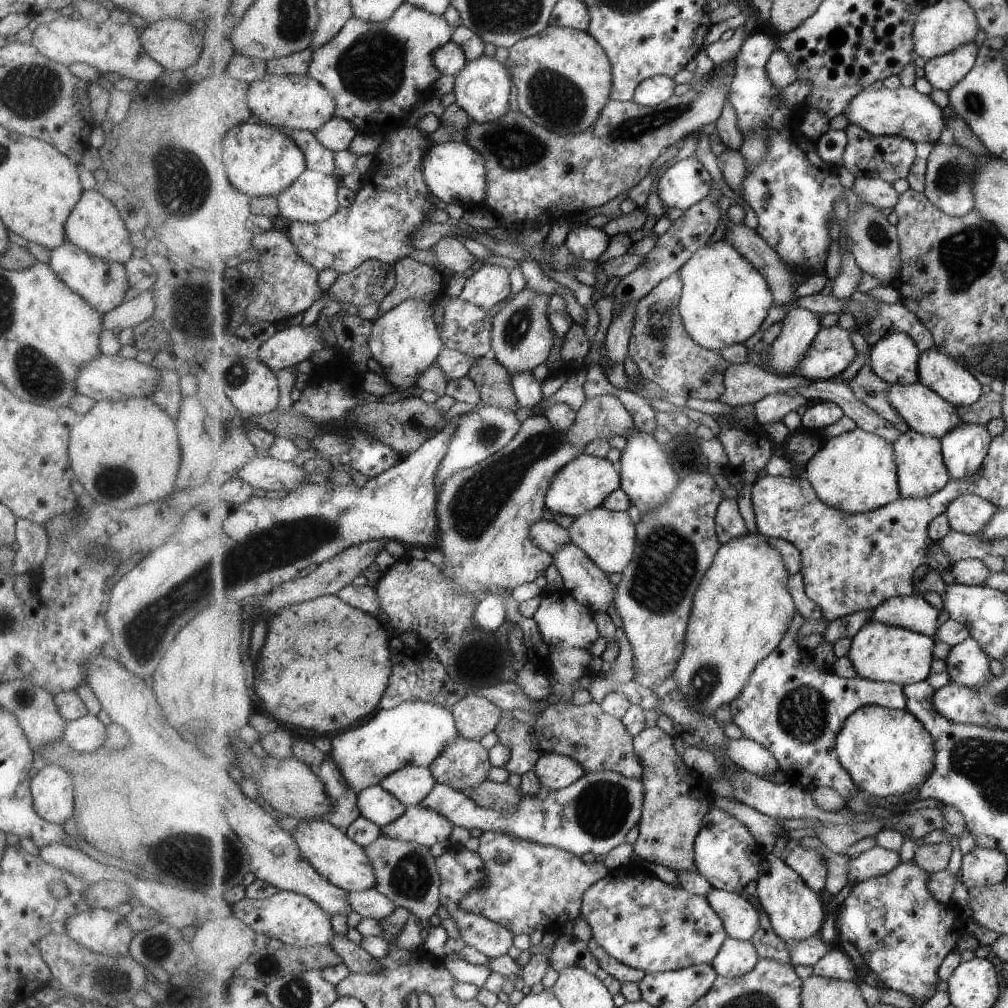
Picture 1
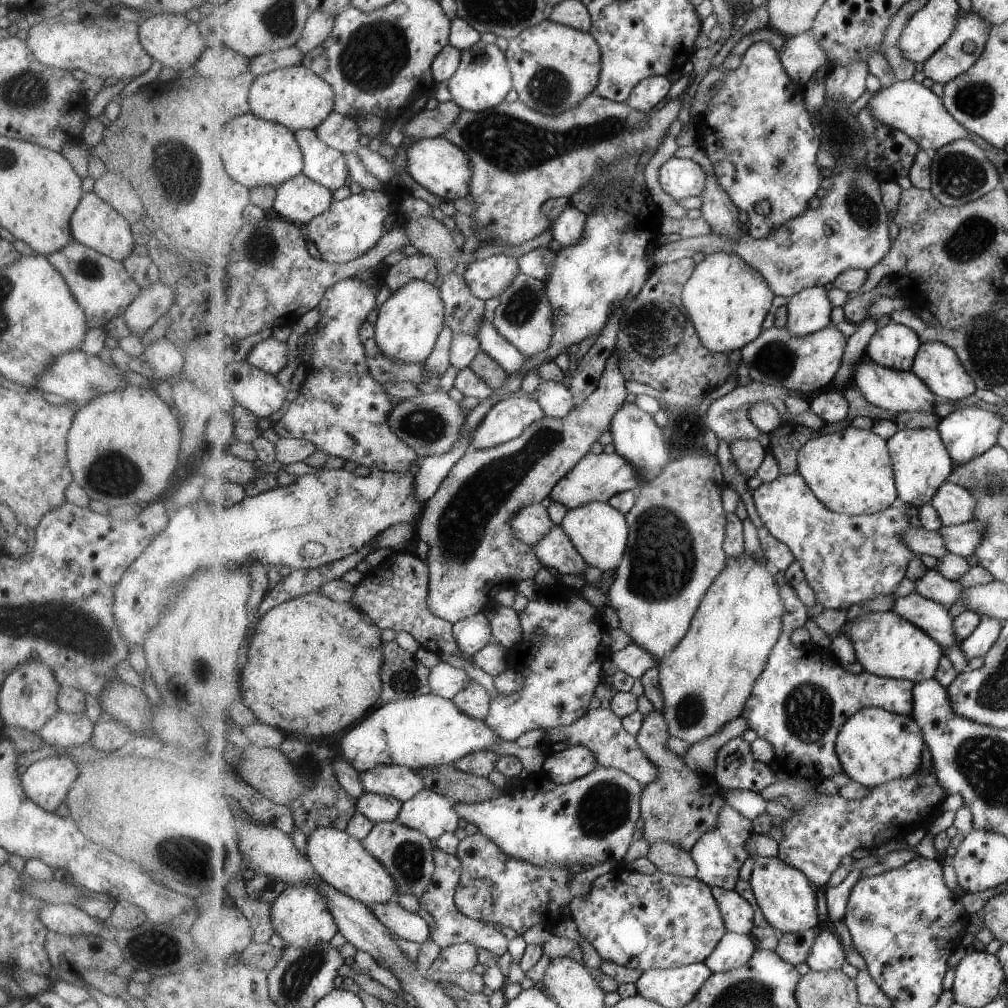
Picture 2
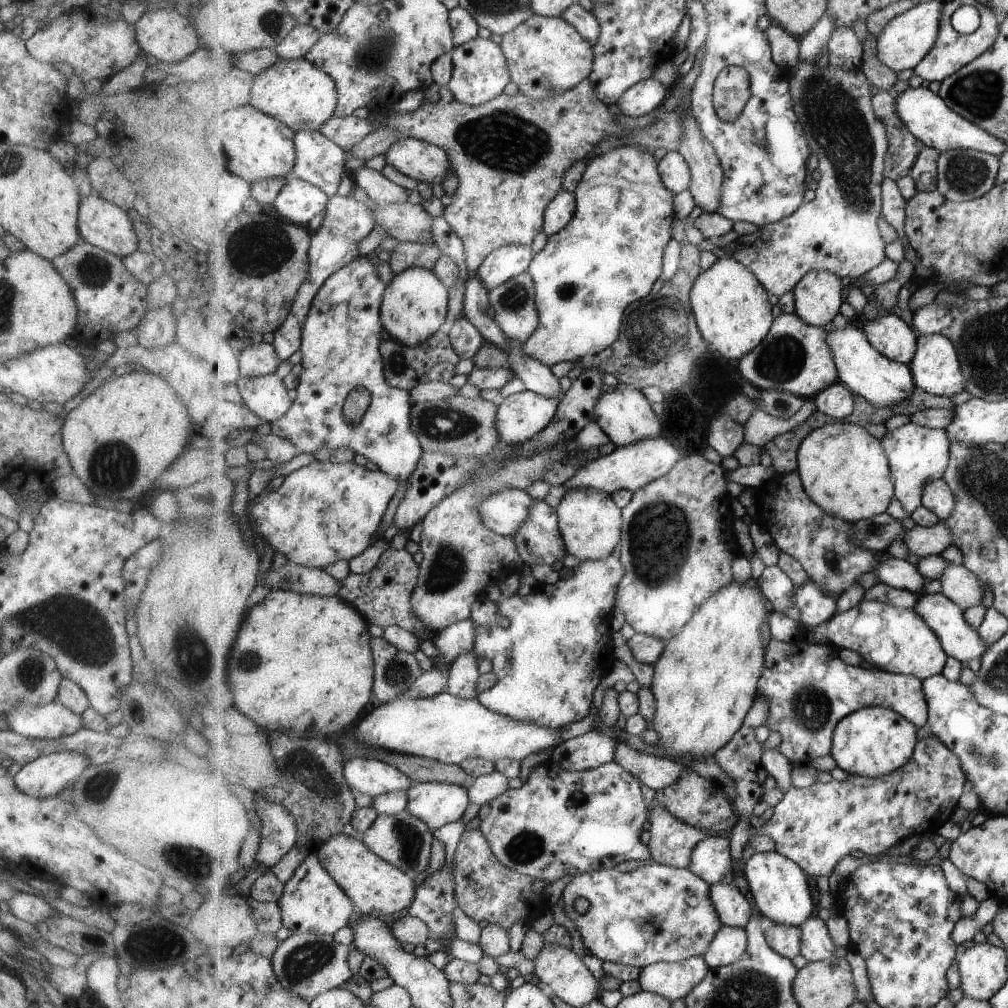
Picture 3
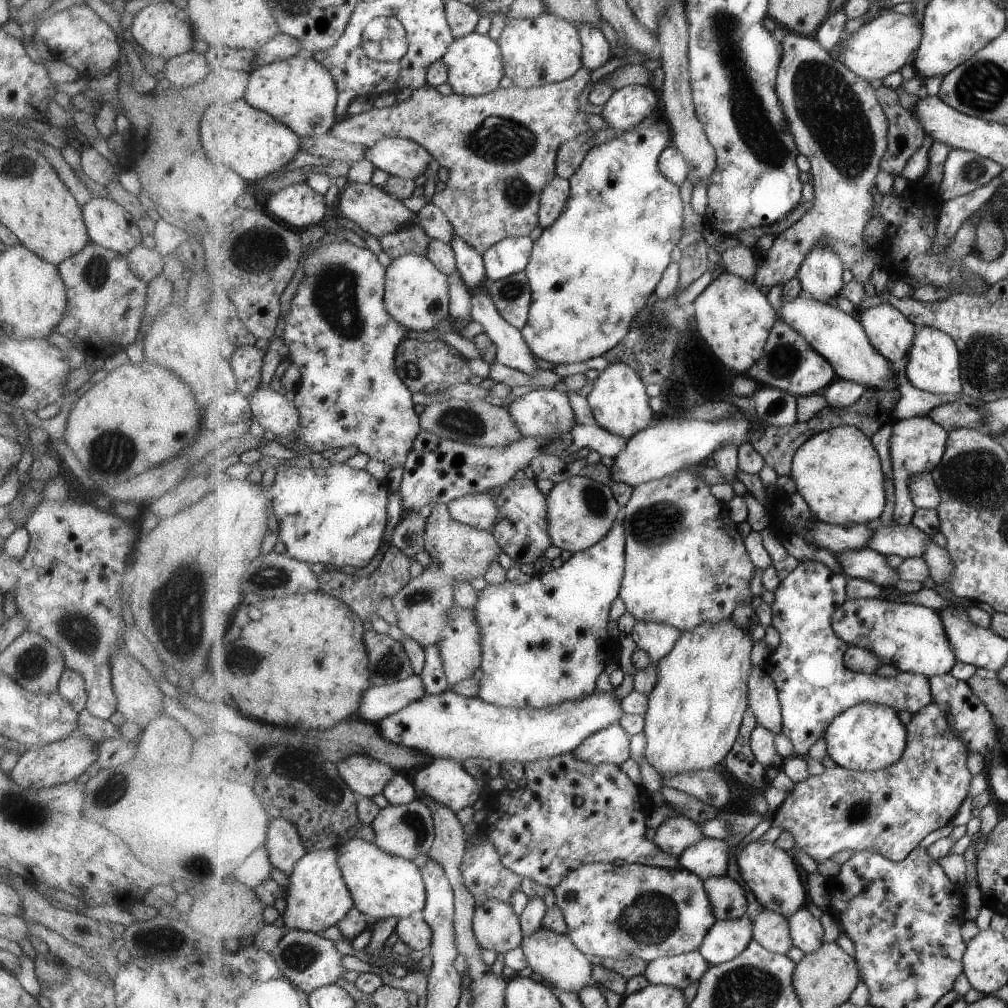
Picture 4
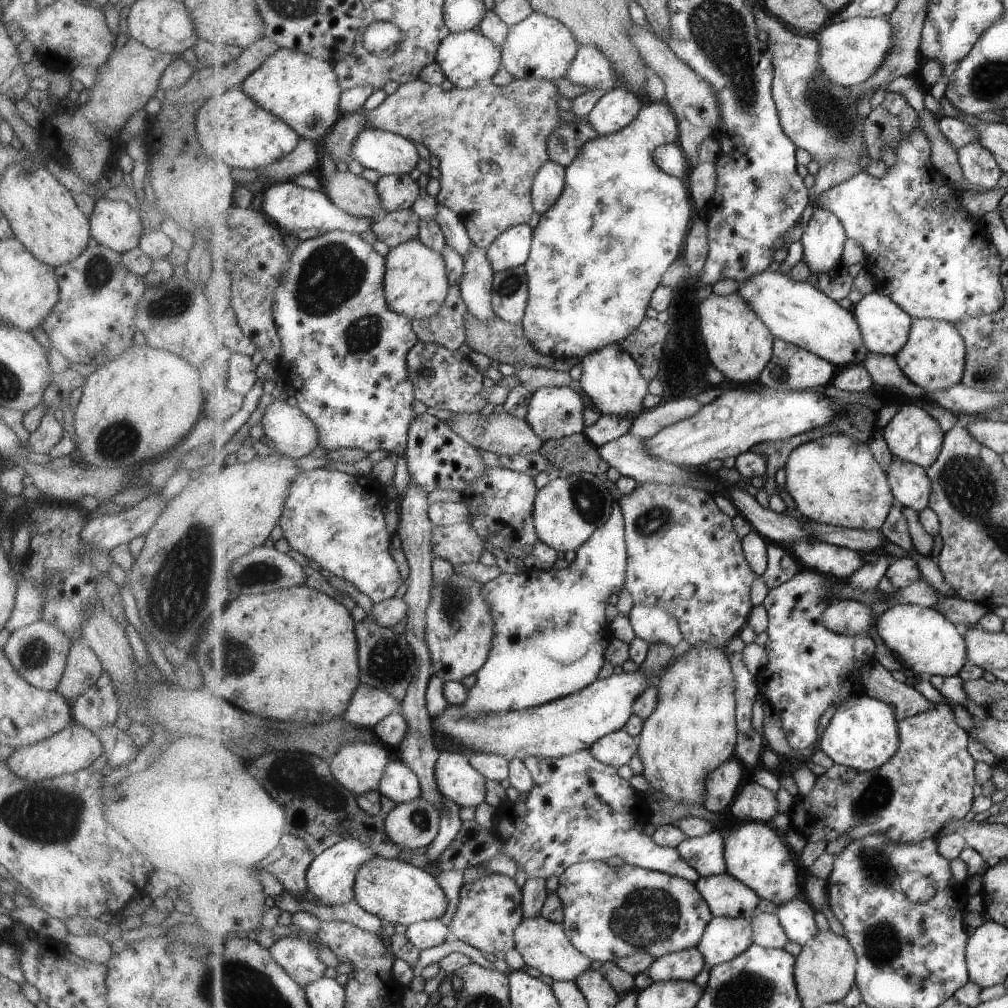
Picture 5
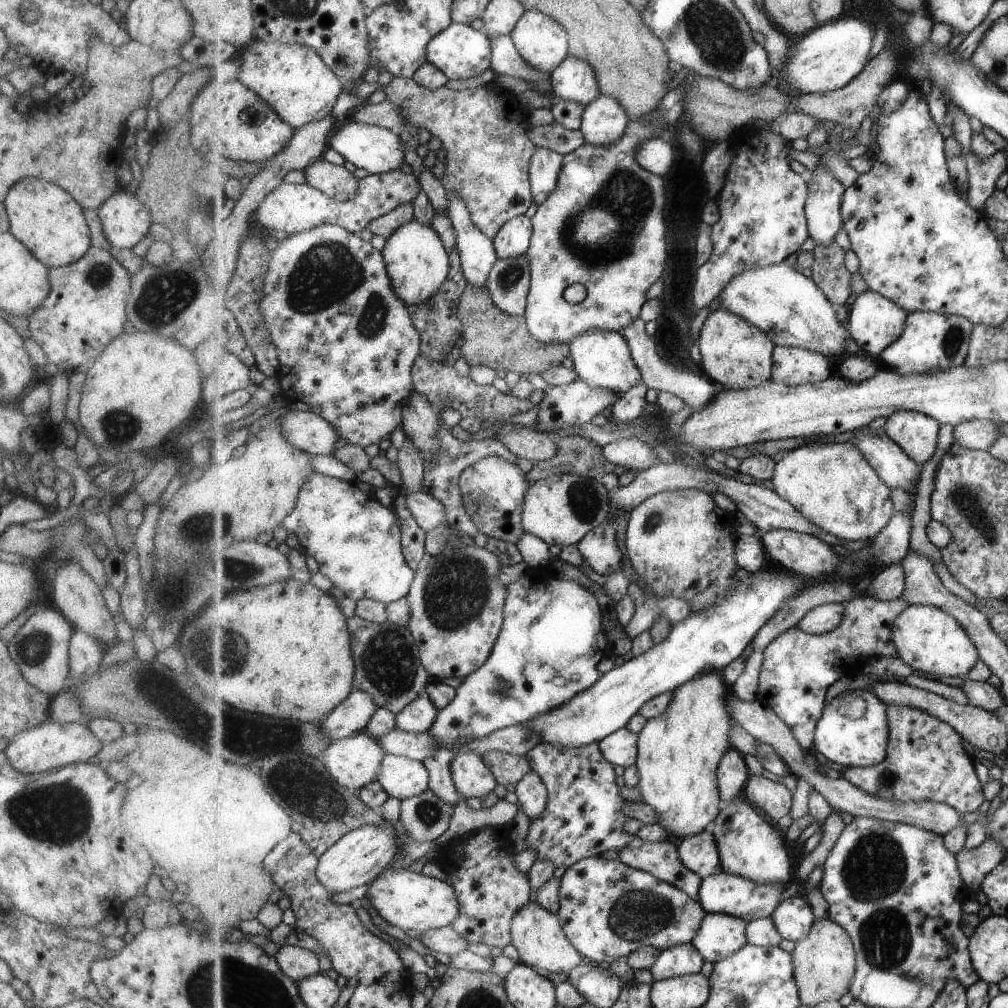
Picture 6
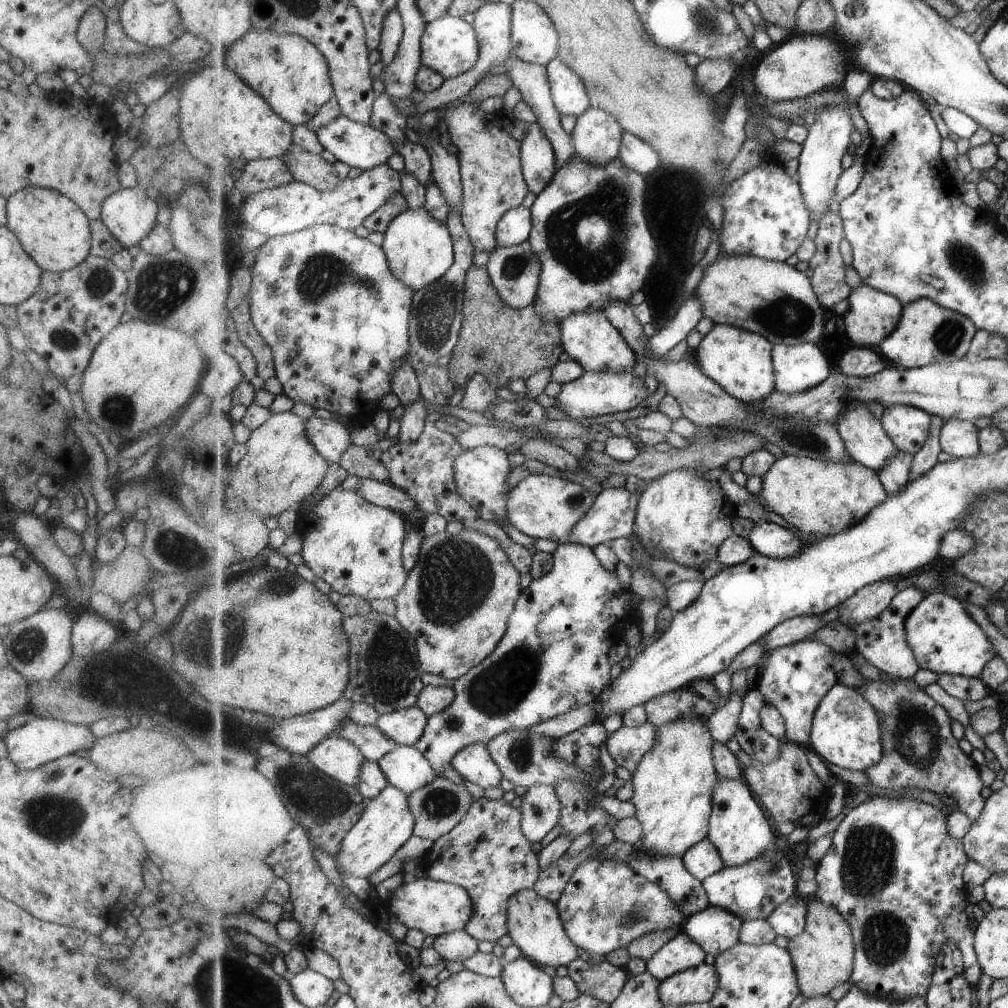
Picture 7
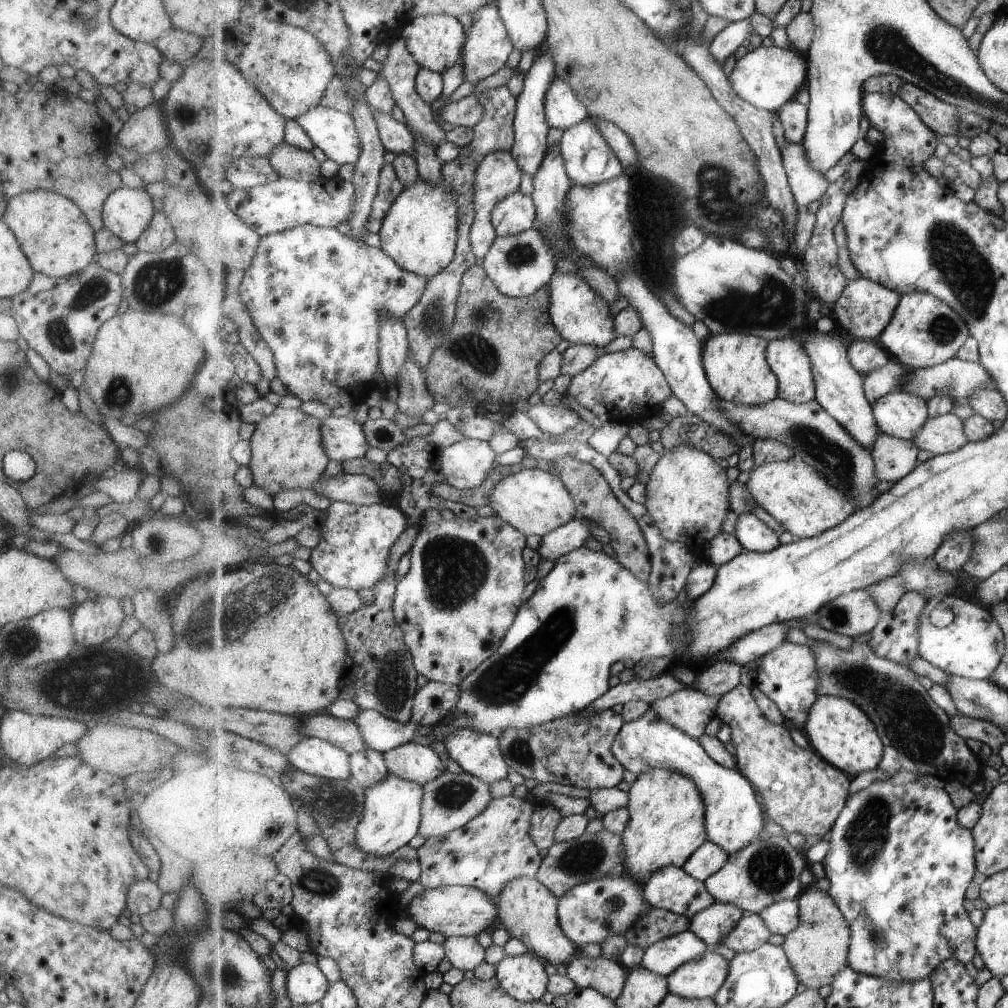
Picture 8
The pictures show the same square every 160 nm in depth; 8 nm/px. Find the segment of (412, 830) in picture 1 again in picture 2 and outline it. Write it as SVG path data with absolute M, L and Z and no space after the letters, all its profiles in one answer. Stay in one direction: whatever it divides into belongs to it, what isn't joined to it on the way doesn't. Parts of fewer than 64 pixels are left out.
M425 788L415 798L404 802L396 821L437 842L442 834L457 830L459 817L451 798Z

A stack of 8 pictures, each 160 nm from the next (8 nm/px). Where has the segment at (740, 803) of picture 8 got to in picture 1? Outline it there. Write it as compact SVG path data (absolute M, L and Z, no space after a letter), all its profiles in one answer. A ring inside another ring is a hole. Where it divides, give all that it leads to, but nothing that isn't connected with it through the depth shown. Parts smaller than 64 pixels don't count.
M544 753L537 761L534 772L541 786L553 790L564 789L584 776L584 766L574 758L557 753ZM769 853L760 866L757 897L763 910L768 912L777 934L789 944L804 941L819 935L823 922L827 918L825 904L816 890L805 882L805 879L786 861Z

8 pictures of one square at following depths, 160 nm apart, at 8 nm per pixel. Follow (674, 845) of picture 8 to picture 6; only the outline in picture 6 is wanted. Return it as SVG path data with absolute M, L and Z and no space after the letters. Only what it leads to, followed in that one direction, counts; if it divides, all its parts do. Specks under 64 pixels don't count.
M707 671L695 675L679 685L674 691L671 704L660 717L648 719L645 728L638 734L638 761L640 783L638 784L643 802L658 812L658 822L668 832L670 840L679 842L689 835L696 835L711 828L723 809L720 797L718 770L724 754L733 748L730 741L732 716L728 710L730 687L721 671Z

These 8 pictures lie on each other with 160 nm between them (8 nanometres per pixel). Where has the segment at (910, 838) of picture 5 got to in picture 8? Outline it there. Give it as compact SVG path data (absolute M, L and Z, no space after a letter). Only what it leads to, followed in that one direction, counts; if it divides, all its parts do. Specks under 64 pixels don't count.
M813 640L811 647L816 654L818 664L818 695L833 695L846 698L860 706L878 726L881 740L884 742L884 757L879 763L879 769L890 776L906 770L917 777L933 775L946 781L958 780L969 786L983 777L984 765L968 745L968 740L958 735L950 725L947 712L935 704L929 696L928 687L919 682L918 674L907 665L882 657L866 642L852 642L848 649L841 650L824 640Z

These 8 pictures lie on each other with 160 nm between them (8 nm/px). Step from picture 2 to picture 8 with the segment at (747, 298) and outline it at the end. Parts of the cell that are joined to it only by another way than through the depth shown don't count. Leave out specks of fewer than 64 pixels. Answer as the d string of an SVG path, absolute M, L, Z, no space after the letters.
M712 333L704 341L707 378L721 399L751 406L779 397L778 376L768 361L768 339L739 333Z

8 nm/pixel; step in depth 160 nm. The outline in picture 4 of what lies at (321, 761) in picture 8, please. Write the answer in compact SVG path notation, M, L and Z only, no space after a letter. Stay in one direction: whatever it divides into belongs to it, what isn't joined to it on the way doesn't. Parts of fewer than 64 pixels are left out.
M351 755L338 763L341 776L360 798L373 798L384 792L385 787L396 776L390 765L372 756Z

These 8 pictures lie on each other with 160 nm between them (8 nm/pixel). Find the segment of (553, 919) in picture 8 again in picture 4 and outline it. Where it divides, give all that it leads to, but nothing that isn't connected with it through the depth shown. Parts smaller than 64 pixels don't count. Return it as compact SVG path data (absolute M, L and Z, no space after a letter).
M542 927L531 937L525 937L521 946L523 946L532 970L540 974L543 980L551 986L555 985L563 990L579 994L593 982L594 965L591 964L591 957L582 953L569 935L562 935Z

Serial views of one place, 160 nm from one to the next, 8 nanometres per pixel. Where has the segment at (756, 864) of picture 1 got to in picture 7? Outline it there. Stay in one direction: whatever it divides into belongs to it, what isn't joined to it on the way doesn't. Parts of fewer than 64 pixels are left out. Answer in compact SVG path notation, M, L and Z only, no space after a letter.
M709 838L689 848L683 860L689 872L703 882L726 866L717 846Z

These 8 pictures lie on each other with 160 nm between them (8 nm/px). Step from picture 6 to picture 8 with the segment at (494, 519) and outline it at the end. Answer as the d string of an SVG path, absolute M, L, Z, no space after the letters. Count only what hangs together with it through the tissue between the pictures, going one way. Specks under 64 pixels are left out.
M465 437L439 450L445 482L458 489L478 487L497 466L496 450L487 441Z

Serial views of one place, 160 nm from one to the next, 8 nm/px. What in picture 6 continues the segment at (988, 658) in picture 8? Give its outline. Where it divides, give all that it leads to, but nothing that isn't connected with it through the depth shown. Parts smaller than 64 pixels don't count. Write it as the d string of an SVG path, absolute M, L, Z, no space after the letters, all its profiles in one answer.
M909 605L896 618L892 637L905 663L932 676L965 678L980 659L979 649L965 627L952 614L933 605Z

